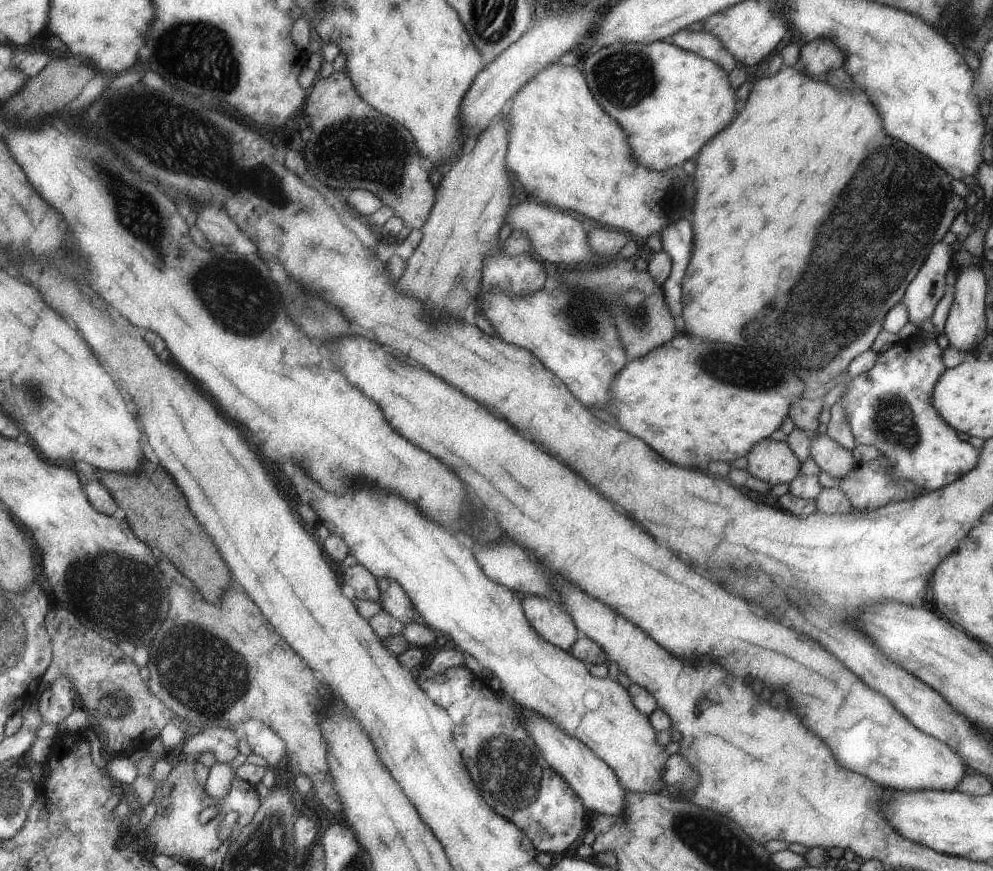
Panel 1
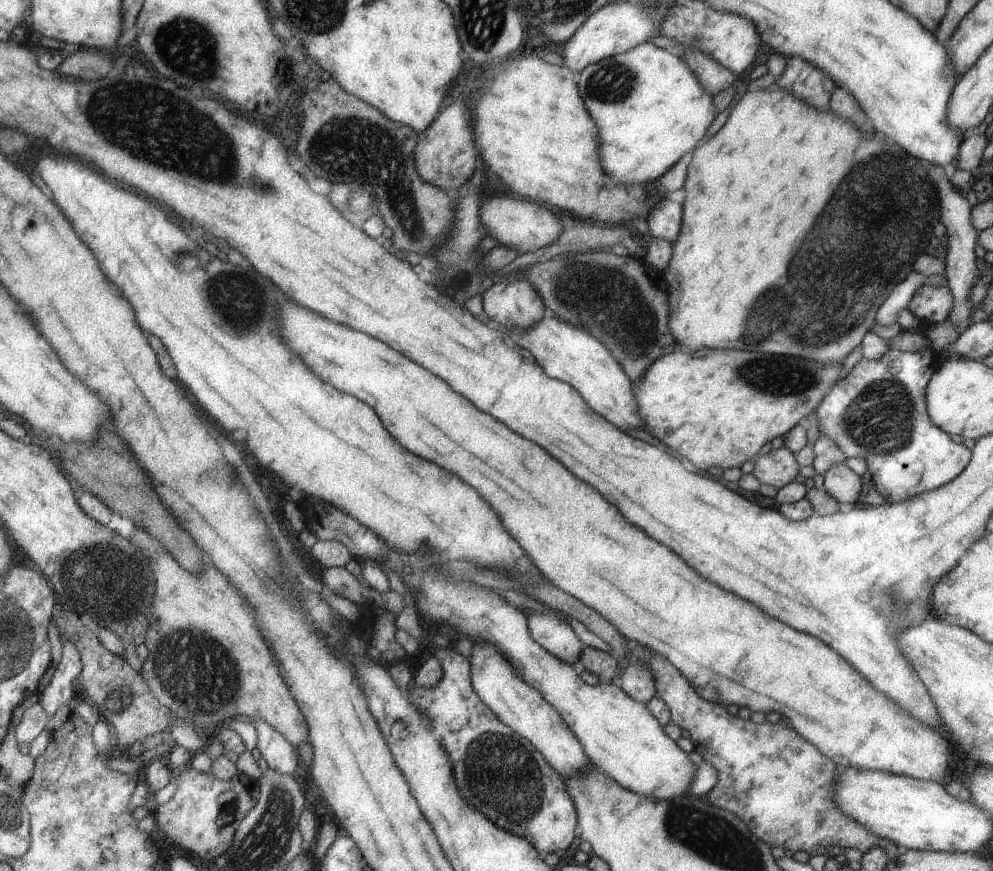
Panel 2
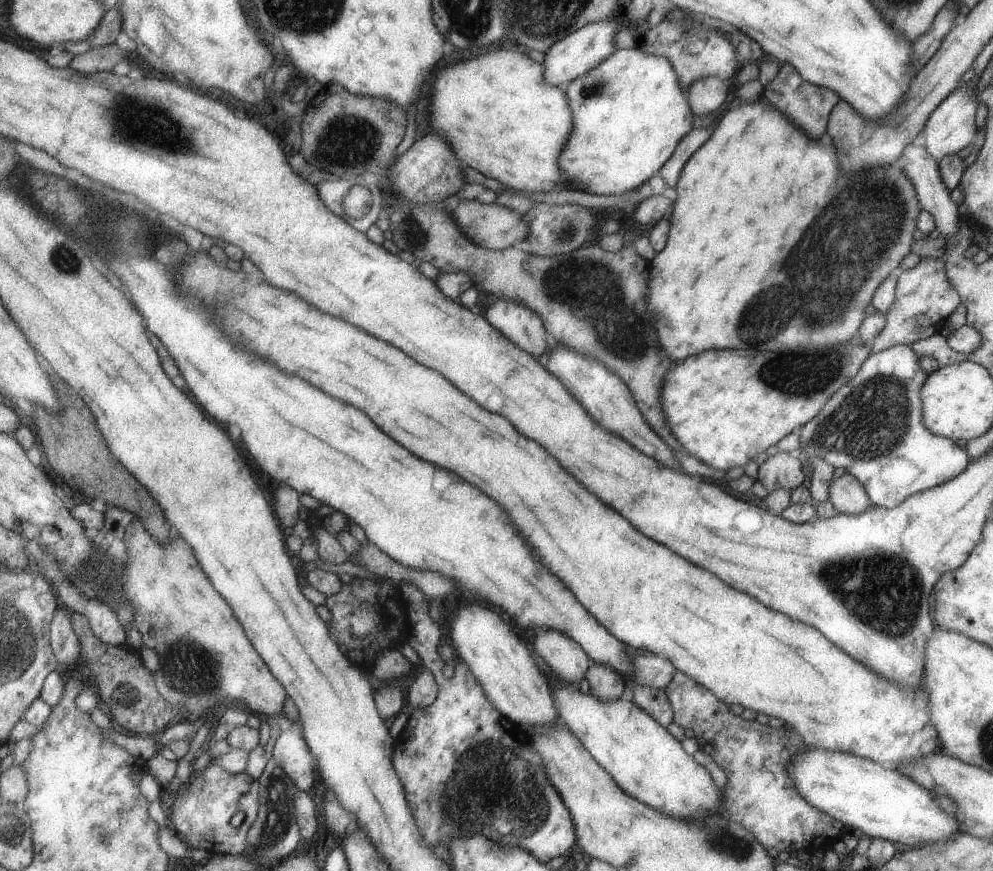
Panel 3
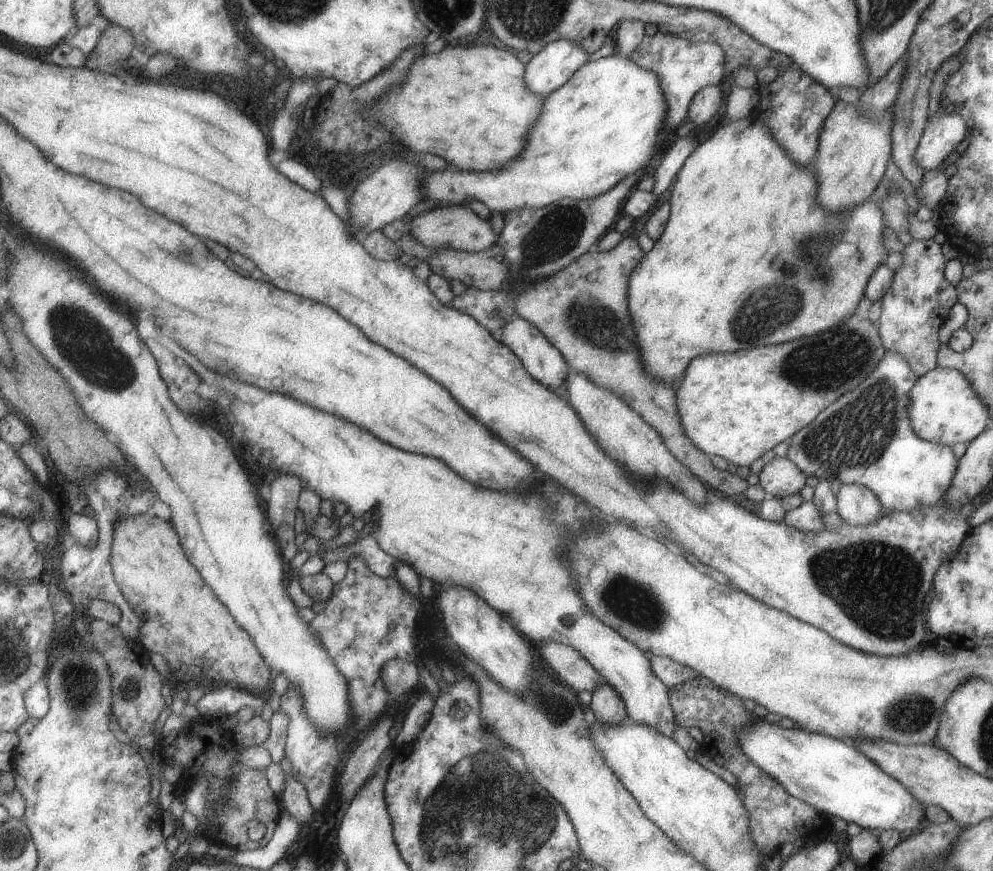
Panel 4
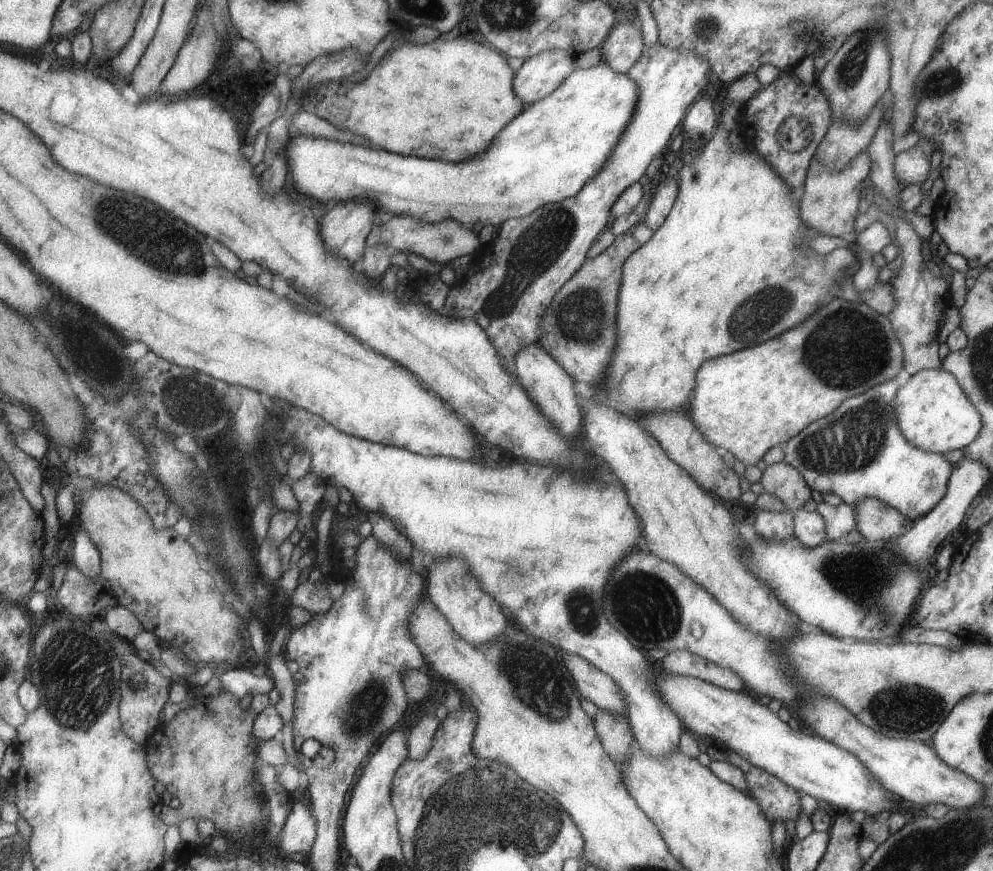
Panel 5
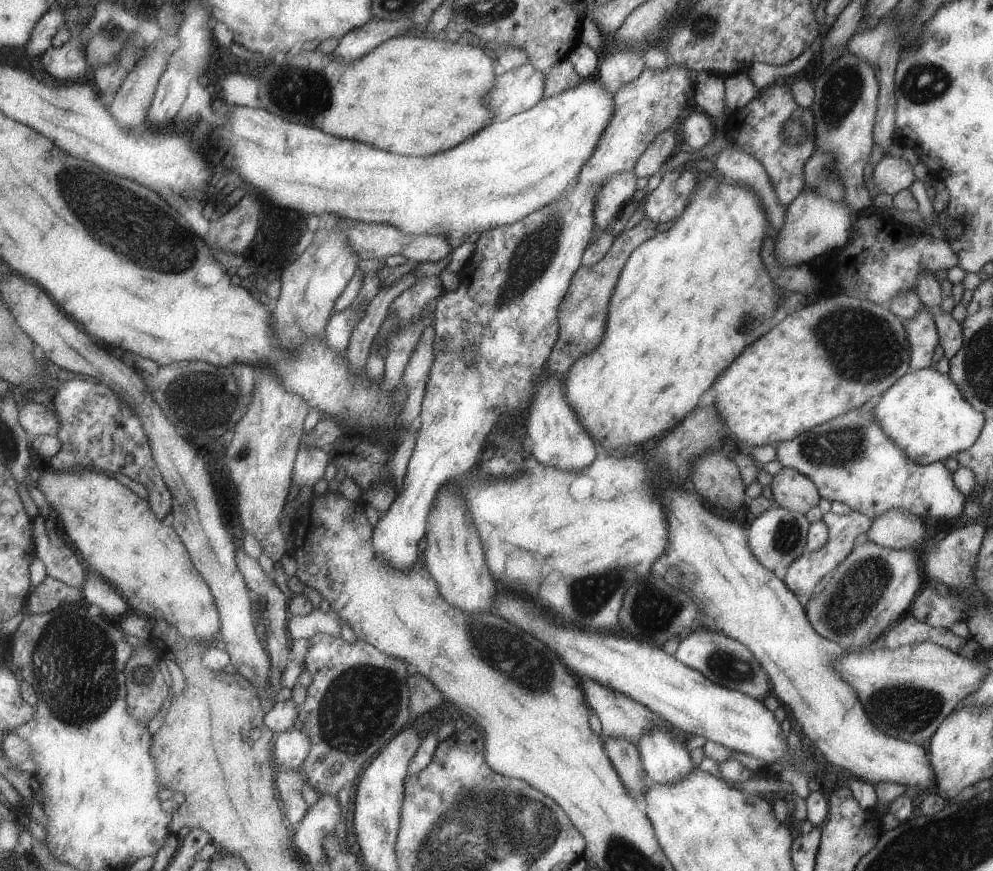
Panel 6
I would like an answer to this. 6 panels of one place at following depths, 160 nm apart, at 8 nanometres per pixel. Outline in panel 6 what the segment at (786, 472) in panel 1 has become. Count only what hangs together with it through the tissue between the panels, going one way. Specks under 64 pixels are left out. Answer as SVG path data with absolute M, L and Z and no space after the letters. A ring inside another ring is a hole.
M781 467L770 484L775 506L805 514L819 502L813 482L792 468Z

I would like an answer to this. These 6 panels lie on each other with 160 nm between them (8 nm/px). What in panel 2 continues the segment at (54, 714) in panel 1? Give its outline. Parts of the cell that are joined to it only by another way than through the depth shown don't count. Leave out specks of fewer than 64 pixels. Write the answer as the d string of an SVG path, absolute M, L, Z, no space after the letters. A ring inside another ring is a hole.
M69 639L63 644L60 662L54 672L51 684L42 691L40 703L50 715L54 715L61 705L73 706L73 680L81 675L84 669L80 648Z

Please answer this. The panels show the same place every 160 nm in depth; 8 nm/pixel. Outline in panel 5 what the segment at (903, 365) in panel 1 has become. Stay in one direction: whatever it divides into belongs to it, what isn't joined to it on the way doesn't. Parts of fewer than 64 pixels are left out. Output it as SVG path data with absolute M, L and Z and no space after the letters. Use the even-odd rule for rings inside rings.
M901 371L887 382L841 402L833 414L810 422L799 434L781 445L782 461L798 470L807 486L821 495L835 494L843 503L853 506L867 497L879 499L897 509L910 523L925 516L945 496L952 466L943 454L919 450L903 438L890 404L899 385L907 379L907 374Z

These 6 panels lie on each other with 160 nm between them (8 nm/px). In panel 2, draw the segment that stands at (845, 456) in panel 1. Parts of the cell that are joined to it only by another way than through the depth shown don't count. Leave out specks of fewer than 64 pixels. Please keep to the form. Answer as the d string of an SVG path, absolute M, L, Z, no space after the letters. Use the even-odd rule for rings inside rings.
M844 463L833 464L823 474L822 489L838 504L859 505L862 478Z

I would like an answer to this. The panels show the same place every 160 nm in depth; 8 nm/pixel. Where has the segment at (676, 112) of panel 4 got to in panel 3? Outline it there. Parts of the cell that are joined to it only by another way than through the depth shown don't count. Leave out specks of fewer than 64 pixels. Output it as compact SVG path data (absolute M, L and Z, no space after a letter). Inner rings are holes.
M685 11L690 16L692 24L689 29L684 29L681 25L674 25L663 19L659 24L648 29L643 28L640 32L636 47L648 55L663 57L672 66L677 84L686 91L688 86L705 77L717 77L727 80L737 71L735 60L735 49L730 42L722 36L718 20L710 19L708 16L695 15Z

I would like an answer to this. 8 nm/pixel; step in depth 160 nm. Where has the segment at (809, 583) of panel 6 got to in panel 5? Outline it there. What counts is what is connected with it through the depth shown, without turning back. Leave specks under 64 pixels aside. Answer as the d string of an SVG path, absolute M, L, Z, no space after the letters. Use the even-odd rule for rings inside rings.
M843 502L837 506L817 503L816 511L824 520L825 540L827 541L841 541L847 533L856 530L857 510L853 505Z

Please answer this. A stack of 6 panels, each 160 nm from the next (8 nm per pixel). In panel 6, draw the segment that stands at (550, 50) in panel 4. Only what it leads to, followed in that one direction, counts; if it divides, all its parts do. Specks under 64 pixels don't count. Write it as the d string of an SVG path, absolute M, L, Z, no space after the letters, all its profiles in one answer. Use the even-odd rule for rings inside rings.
M527 62L512 71L495 75L492 84L493 86L482 96L482 104L491 113L491 121L500 121L526 111L543 98L544 74Z

